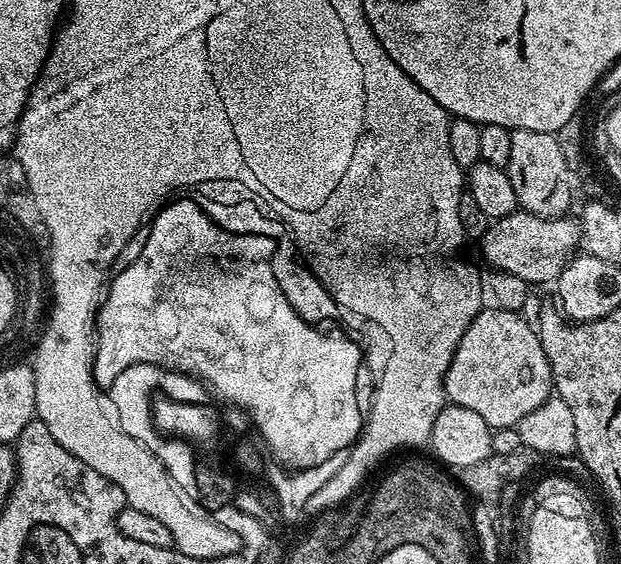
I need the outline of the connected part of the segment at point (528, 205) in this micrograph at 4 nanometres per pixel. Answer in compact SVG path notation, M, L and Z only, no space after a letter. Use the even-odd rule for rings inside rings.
M515 128L509 133L509 145L511 162L507 171L511 186L515 186L518 209L536 216L559 216L568 213L573 192L565 185L565 176L570 175L570 170L556 135L551 132Z

